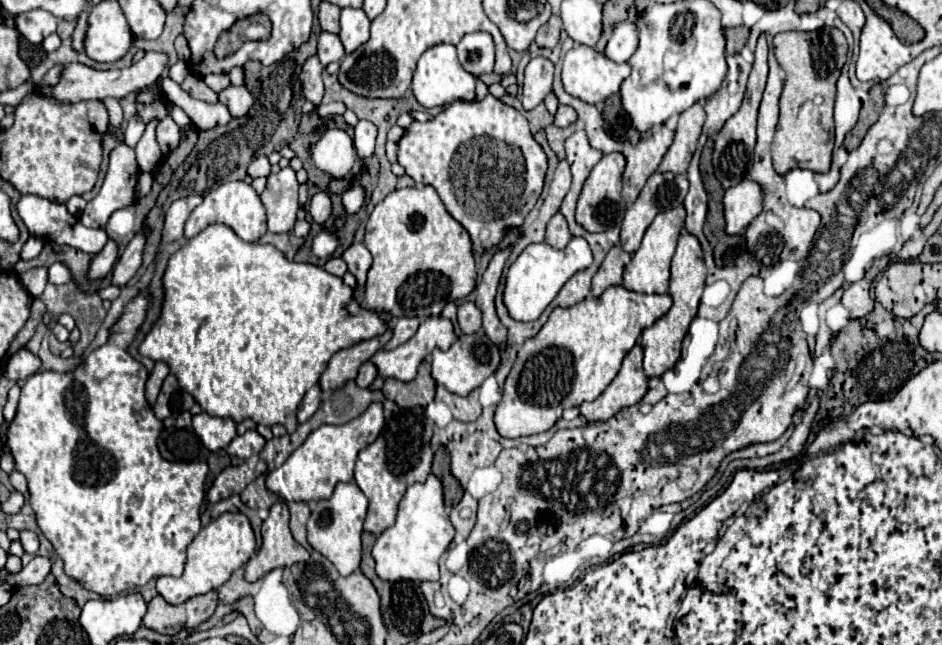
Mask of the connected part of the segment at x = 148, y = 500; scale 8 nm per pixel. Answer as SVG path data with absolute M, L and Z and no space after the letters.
M141 290L131 302L125 304L125 310L121 312L121 316L111 326L107 344L93 350L81 366L77 366L73 372L65 372L65 374L35 372L31 378L27 378L25 384L21 386L21 398L19 398L17 414L15 414L15 418L13 418L13 422L9 424L9 430L7 430L7 448L11 450L11 456L15 460L15 468L27 478L29 494L31 494L31 506L35 510L37 524L39 524L41 532L53 544L55 552L65 562L65 572L71 578L79 580L87 590L97 592L103 598L115 596L123 590L145 586L151 578L181 576L183 566L185 566L185 558L187 558L187 554L185 554L187 546L201 530L199 508L201 508L201 502L205 498L205 476L207 476L207 470L209 470L207 462L167 462L167 460L161 458L159 448L157 448L157 438L159 438L159 430L161 430L163 424L161 424L161 420L155 418L153 410L147 406L147 400L145 400L145 382L147 382L149 374L147 374L145 366L129 354L129 344L135 340L135 336L137 336L141 324L145 322L147 312L149 312L151 306L153 306L153 298L149 296L147 290Z

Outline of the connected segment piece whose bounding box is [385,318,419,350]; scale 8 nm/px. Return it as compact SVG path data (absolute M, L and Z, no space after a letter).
M397 318L393 324L393 338L389 340L389 344L385 344L385 348L393 350L399 344L403 344L405 340L409 340L415 334L417 326L419 326L417 318Z

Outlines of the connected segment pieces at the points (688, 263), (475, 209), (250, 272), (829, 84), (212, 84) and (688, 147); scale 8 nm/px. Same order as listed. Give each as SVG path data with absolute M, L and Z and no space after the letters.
M687 230L681 232L679 236L679 244L671 262L671 288L669 294L673 298L673 306L669 308L669 312L665 316L661 316L651 328L645 328L641 334L641 348L645 352L643 358L643 368L647 378L655 378L661 376L663 372L671 370L675 366L675 362L681 358L681 342L687 334L687 328L691 324L691 320L697 314L697 306L699 306L699 298L705 286L705 276L707 276L707 266L703 262L703 252L701 252L701 244L699 240L689 234Z
M487 94L481 102L455 100L431 122L413 122L407 128L405 136L397 142L397 148L399 148L399 164L405 168L405 174L411 176L417 184L433 186L437 190L447 212L457 222L461 222L461 226L469 232L475 252L491 250L505 238L505 234L511 228L521 228L527 212L533 210L543 190L547 158L541 146L533 140L529 122L521 112L503 104L491 94Z
M211 224L209 228L205 228L201 234L197 234L193 240L185 242L185 246L181 250L177 250L167 264L165 270L165 304L161 310L159 320L155 322L153 330L145 336L145 340L139 346L139 352L151 360L161 360L169 366L171 374L177 376L179 384L183 390L187 390L203 408L203 412L211 414L211 416L229 416L233 418L237 424L243 422L245 418L251 418L255 424L263 424L263 426L273 426L273 424L285 424L285 418L289 414L293 414L299 406L299 402L303 400L305 392L309 388L313 388L323 370L327 368L327 362L331 360L331 356L343 348L349 348L361 340L369 340L373 336L385 334L387 332L387 324L385 320L373 312L373 310L363 310L357 300L355 300L355 292L351 286L347 286L339 276L333 276L329 272L325 272L321 266L315 264L307 264L307 262L291 262L287 260L275 246L271 244L251 244L251 242L243 242L229 226L225 224Z
M829 28L827 32L819 32L817 36L809 32L781 32L773 38L773 52L781 68L787 72L785 88L779 102L781 116L771 144L775 172L785 174L793 168L827 172L831 166L835 136L835 82L847 60L847 40L837 28Z
M209 74L209 76L205 76L203 80L205 80L205 84L207 84L211 90L215 90L215 92L221 92L223 88L227 88L227 86L231 84L229 78L227 78L227 74Z
M693 104L689 110L681 112L675 140L667 154L663 156L659 164L659 172L673 172L673 174L685 174L691 162L691 156L695 152L701 128L705 122L705 110L701 104Z

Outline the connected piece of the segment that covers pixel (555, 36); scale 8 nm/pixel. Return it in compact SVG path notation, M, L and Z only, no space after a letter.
M551 16L547 20L547 24L543 24L537 32L537 46L547 46L553 48L559 42L559 32L561 32L561 18L559 16Z

